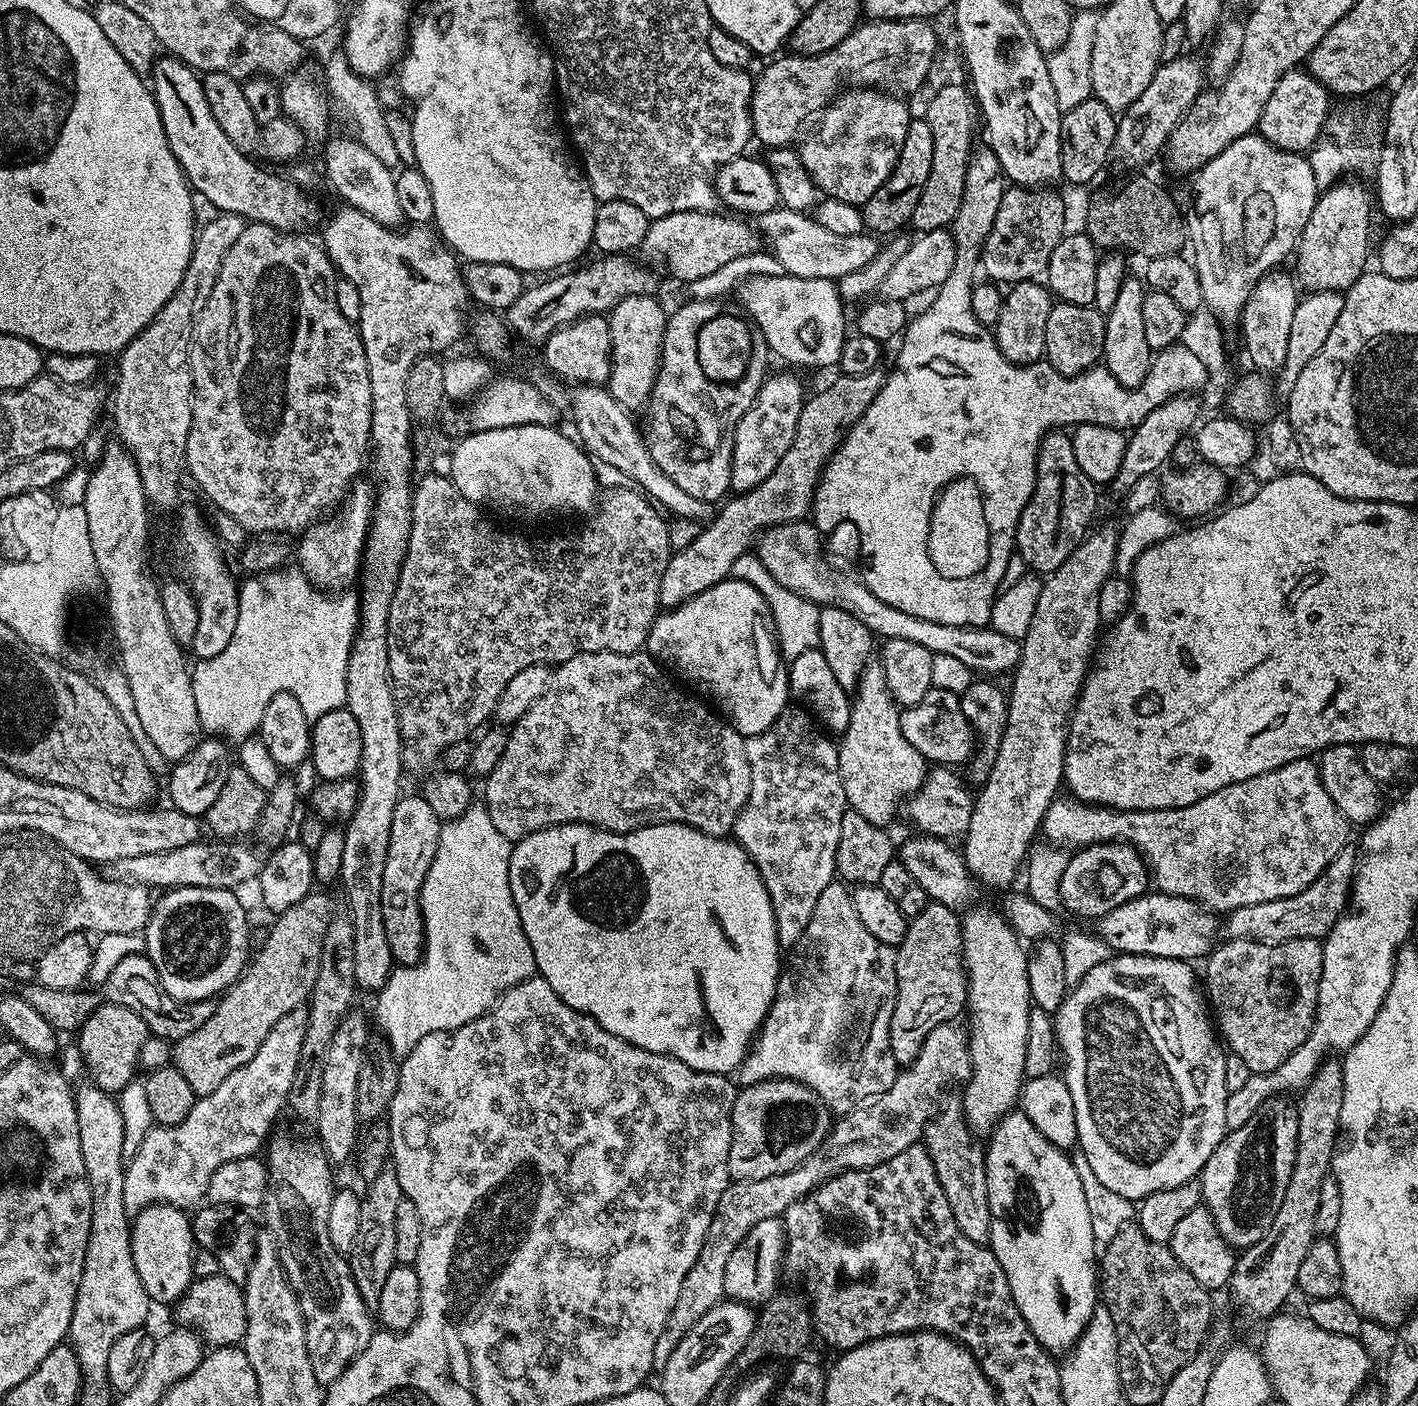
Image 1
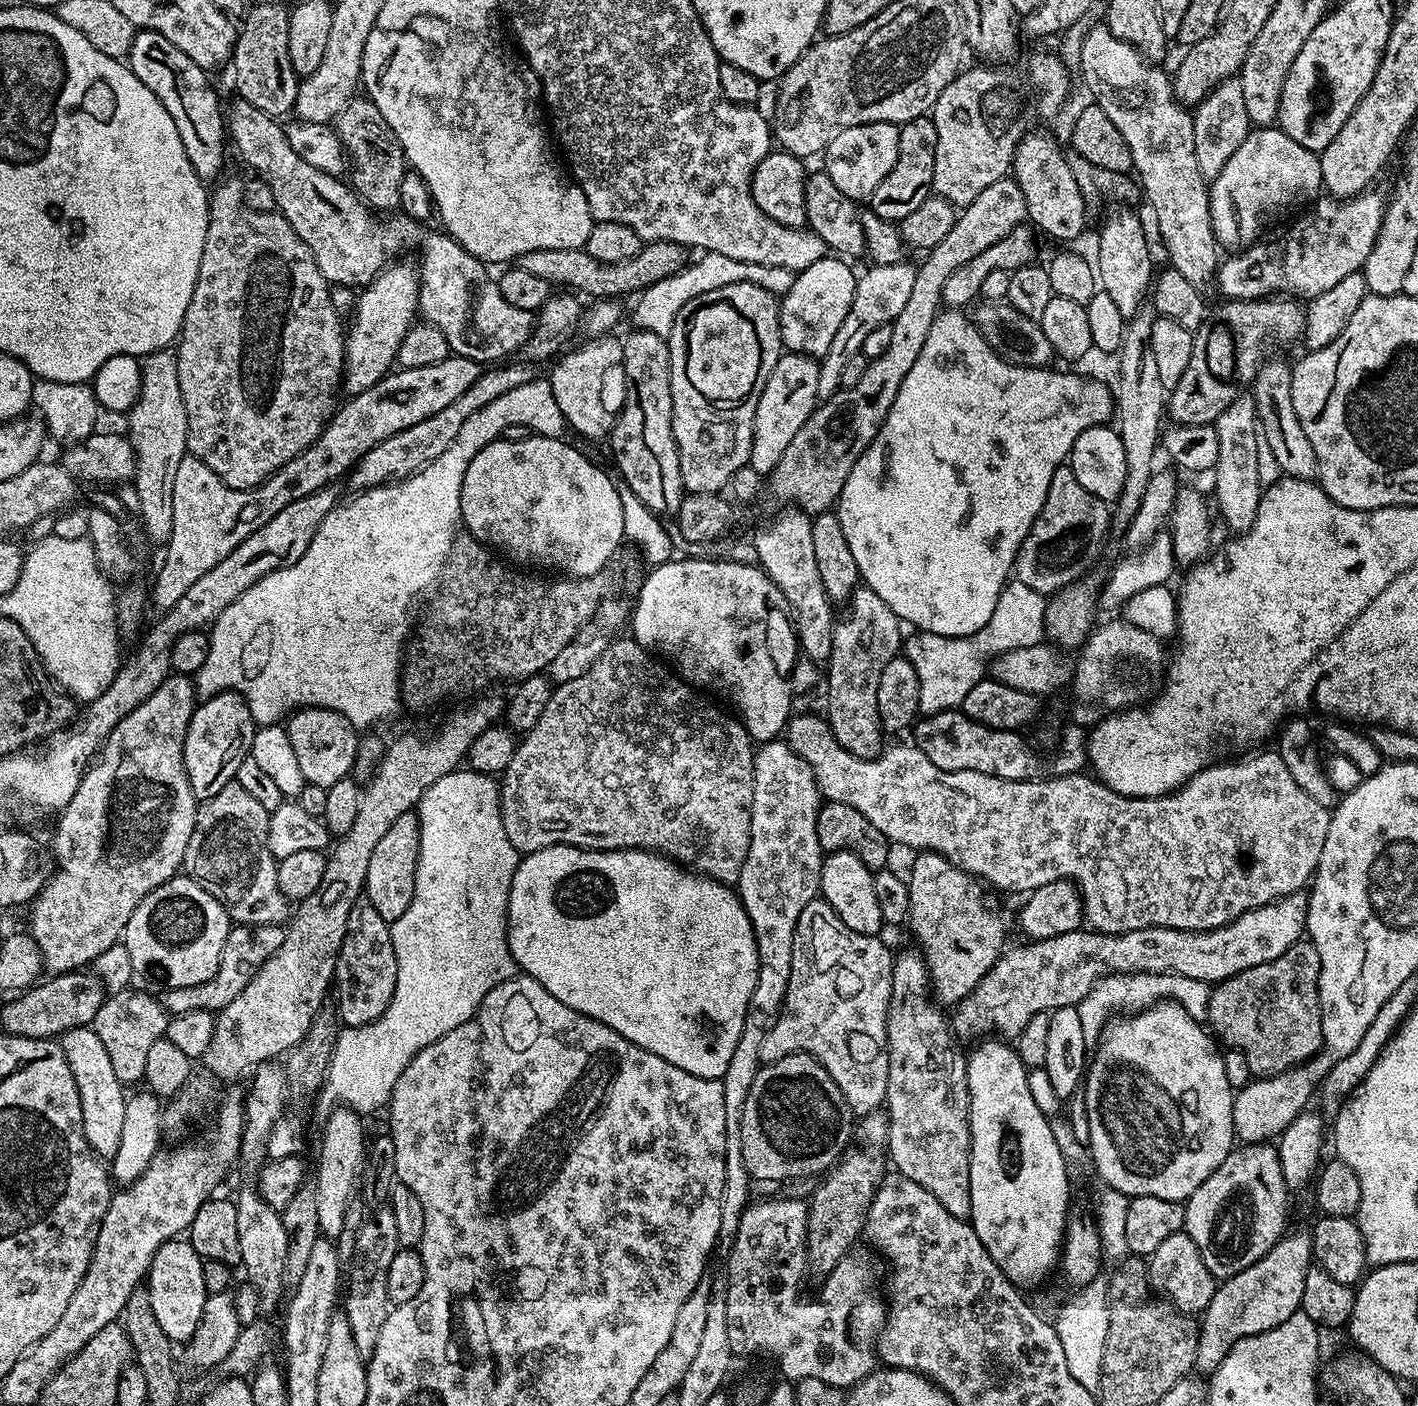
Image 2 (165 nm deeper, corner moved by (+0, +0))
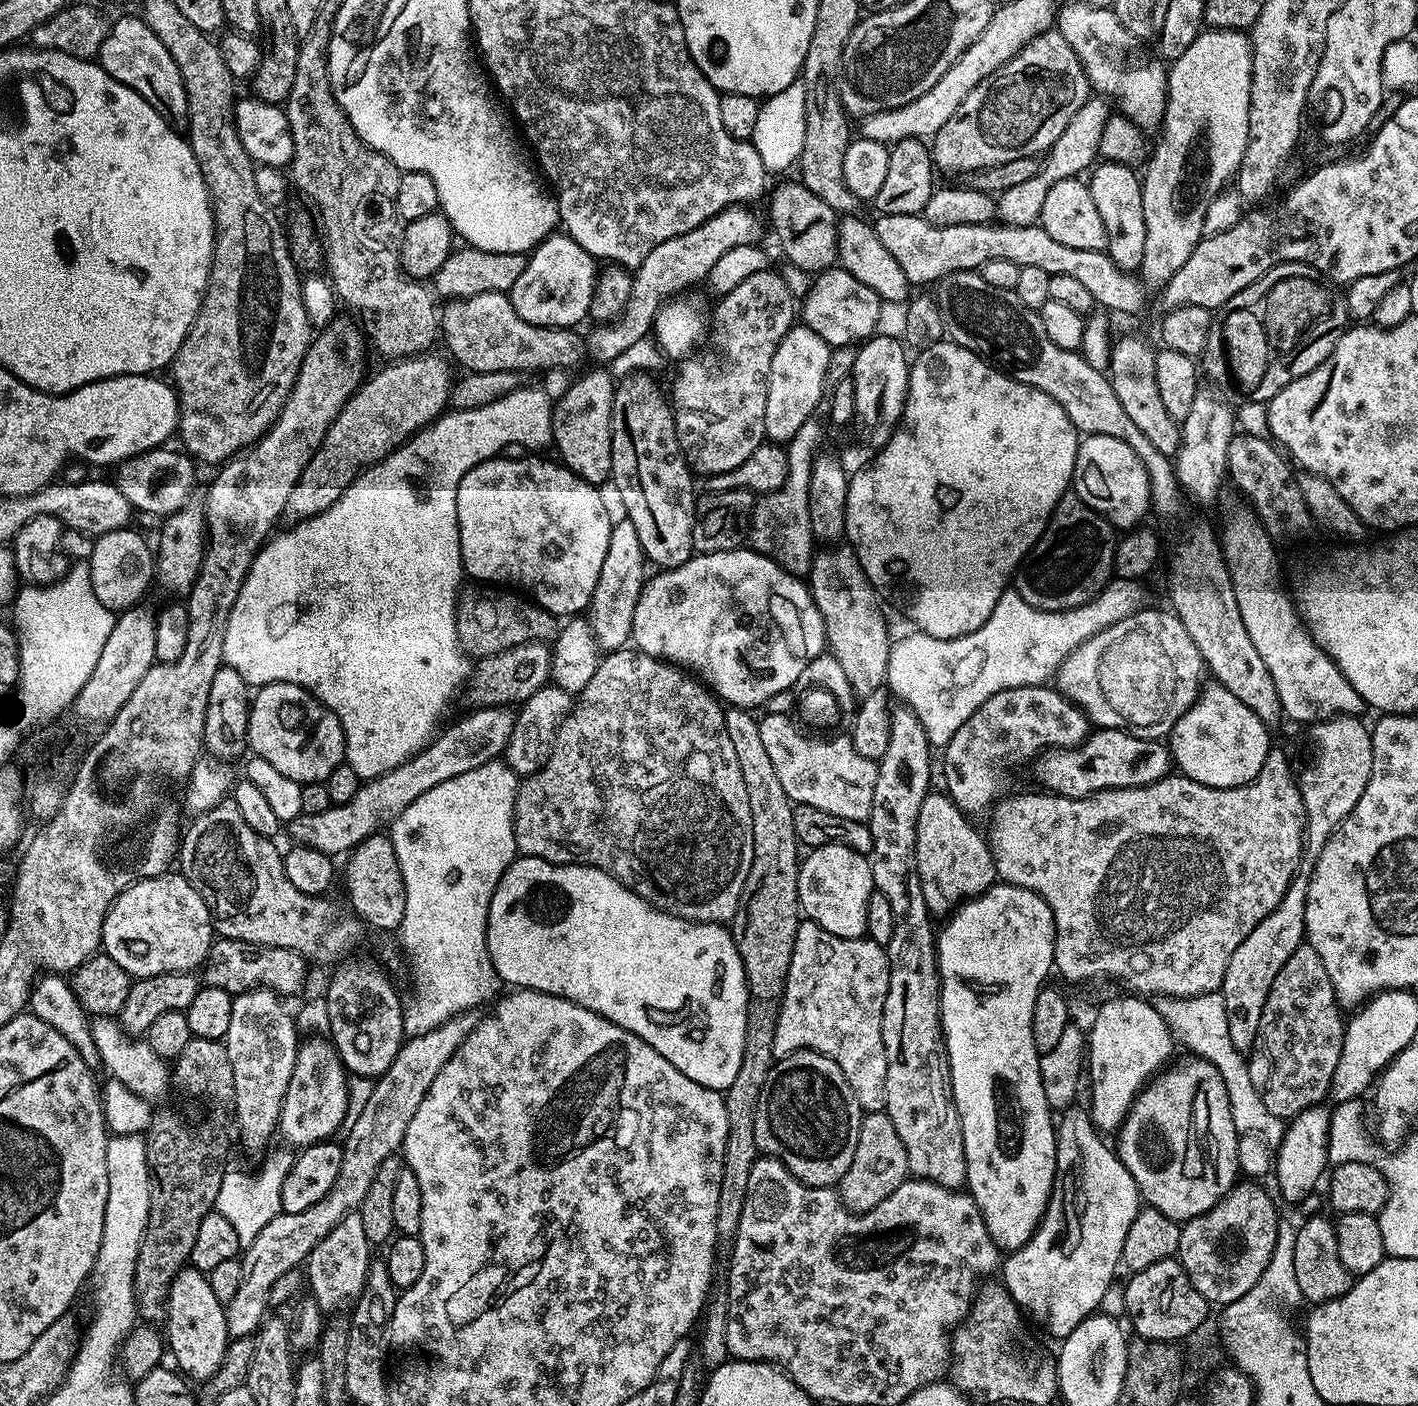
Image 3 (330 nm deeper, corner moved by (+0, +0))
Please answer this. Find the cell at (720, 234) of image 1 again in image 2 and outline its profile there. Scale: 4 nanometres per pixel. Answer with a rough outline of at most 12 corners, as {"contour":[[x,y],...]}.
{"contour":[[654,240],[626,262],[534,250],[518,266],[550,286],[625,298],[685,267],[685,245]]}

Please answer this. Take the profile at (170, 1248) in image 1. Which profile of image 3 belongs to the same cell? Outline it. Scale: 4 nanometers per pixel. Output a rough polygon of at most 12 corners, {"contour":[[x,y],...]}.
{"contour":[[186,1266],[168,1295],[166,1344],[189,1381],[210,1379],[230,1337],[225,1305]]}

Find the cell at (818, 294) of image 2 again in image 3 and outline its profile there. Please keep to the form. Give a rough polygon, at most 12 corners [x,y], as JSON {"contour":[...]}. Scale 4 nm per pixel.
{"contour":[[833,266],[811,281],[802,323],[831,346],[877,331],[882,301]]}

